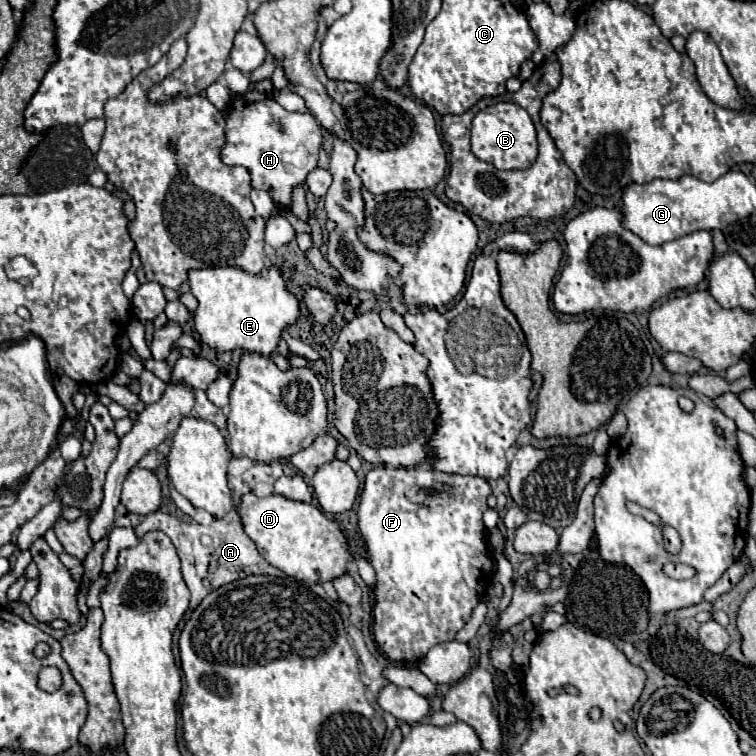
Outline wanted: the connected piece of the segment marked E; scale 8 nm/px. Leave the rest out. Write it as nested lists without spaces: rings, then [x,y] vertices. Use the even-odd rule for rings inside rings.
[[[232,267],[198,269],[188,273],[188,285],[198,299],[194,323],[200,341],[222,353],[240,349],[270,355],[278,347],[282,329],[298,319],[298,301],[286,291],[282,271],[276,267],[270,267],[266,275],[256,277]]]

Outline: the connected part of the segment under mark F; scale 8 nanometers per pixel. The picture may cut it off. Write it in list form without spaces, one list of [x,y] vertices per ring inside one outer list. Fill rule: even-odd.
[[[376,467],[368,471],[358,503],[358,529],[368,549],[368,561],[376,571],[372,633],[376,645],[390,661],[420,661],[434,645],[452,641],[470,619],[472,609],[486,591],[492,567],[482,523],[490,495],[492,487],[488,481],[472,475],[446,475],[422,467]]]

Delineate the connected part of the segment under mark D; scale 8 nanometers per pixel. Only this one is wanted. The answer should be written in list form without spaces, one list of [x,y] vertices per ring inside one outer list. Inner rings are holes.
[[[246,493],[240,499],[238,515],[246,535],[256,543],[258,553],[286,575],[308,583],[322,583],[346,573],[346,561],[350,559],[348,543],[338,525],[318,507],[280,495],[256,497],[254,493]]]

